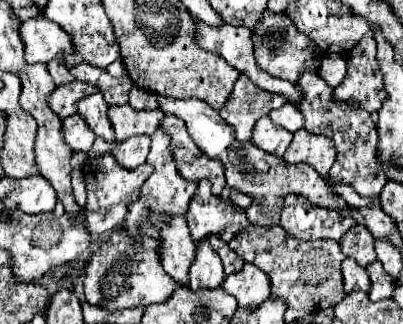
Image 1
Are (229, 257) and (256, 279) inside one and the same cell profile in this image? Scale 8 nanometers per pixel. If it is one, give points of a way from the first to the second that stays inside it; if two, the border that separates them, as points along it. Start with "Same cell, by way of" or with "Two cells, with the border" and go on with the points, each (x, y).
Two cells, with the border (225, 277), (228, 277), (230, 274), (234, 274), (234, 272), (239, 272), (244, 267), (245, 263)

